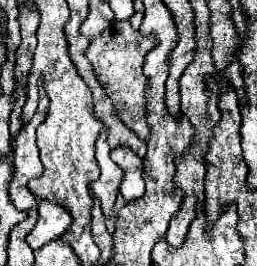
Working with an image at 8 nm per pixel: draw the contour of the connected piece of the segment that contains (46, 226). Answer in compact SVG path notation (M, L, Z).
M39 199L37 211L39 211L37 223L27 235L27 243L31 249L39 249L47 241L59 239L71 227L71 221L73 221L71 213L63 205L57 205L55 201Z

